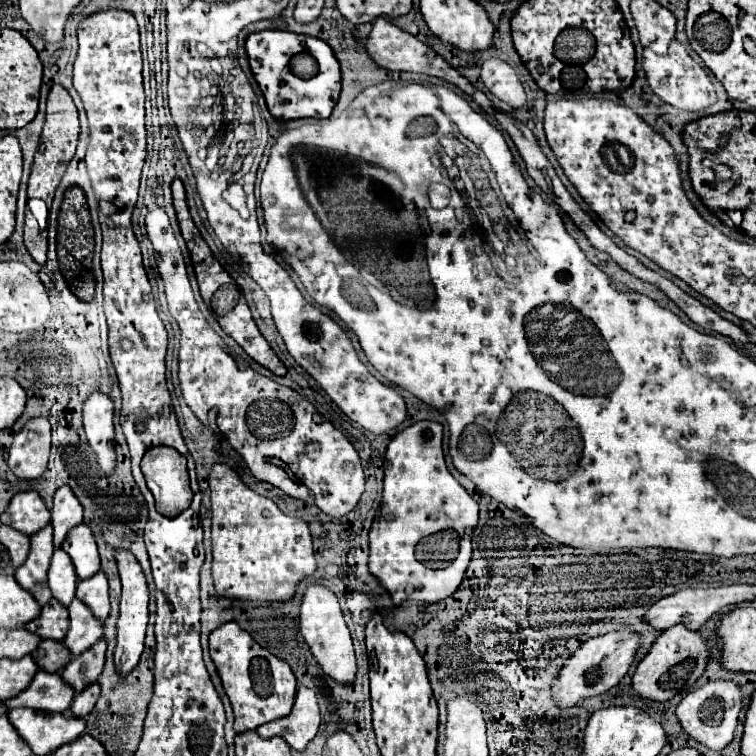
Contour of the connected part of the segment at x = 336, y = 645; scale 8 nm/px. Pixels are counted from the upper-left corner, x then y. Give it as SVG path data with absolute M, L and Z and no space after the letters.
M312 583L308 585L302 605L300 605L300 633L304 641L310 645L312 655L316 655L316 661L320 667L324 667L324 673L332 675L338 683L352 683L356 675L356 659L354 659L354 647L352 637L346 627L338 597L324 585Z

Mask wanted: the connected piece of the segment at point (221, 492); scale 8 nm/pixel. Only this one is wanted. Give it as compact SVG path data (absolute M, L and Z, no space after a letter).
M226 463L212 465L208 483L214 549L212 577L218 595L252 601L290 599L296 583L316 571L308 523L282 513L272 499L248 489Z

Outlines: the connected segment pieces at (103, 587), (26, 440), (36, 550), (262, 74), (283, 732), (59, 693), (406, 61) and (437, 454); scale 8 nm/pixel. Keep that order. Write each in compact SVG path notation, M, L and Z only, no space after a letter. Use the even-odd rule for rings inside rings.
M102 571L92 575L90 579L78 581L76 587L76 599L80 599L84 605L90 607L94 617L104 623L110 613L110 601L108 601L108 581Z
M44 417L30 419L10 445L8 465L20 479L38 479L46 471L50 455L50 423Z
M46 525L42 531L32 535L32 547L30 555L24 561L22 567L16 569L14 577L18 585L34 595L34 599L40 605L46 605L52 599L52 593L46 583L50 559L52 559L54 547L52 547L52 525Z
M258 31L248 35L246 53L274 119L330 117L340 95L340 65L328 43L290 31ZM292 57L296 57L296 65L292 65Z
M300 685L296 691L296 701L290 715L276 719L272 723L260 725L256 733L264 739L280 735L286 739L286 743L292 749L302 751L316 737L318 727L320 727L320 709L318 709L316 693Z
M38 671L32 683L16 697L2 701L10 711L14 707L30 707L38 711L58 711L64 713L74 699L74 691L60 679L60 675L48 675Z
M380 17L380 19L374 21L372 31L368 35L368 41L366 41L366 51L368 51L368 55L372 57L372 61L378 67L384 67L384 69L390 69L390 71L414 71L414 73L424 73L424 75L440 77L440 79L444 79L448 83L458 85L470 97L474 97L474 93L476 93L476 89L470 85L470 81L466 77L462 77L456 69L452 69L438 53L434 53L430 47L426 47L414 35L398 29L396 25L392 25L390 21L386 21L384 17Z
M418 421L406 429L402 429L388 445L386 449L386 461L384 461L384 493L382 493L382 505L380 513L372 523L370 529L370 573L380 579L380 583L390 591L394 605L400 605L406 599L436 603L452 595L458 585L464 579L464 571L472 559L472 531L478 523L478 503L468 495L468 491L452 477L452 473L446 469L444 453L442 453L442 425L436 421ZM454 529L460 535L460 549L458 557L448 563L444 569L432 569L428 563L418 561L414 555L414 549L420 539L426 535Z

